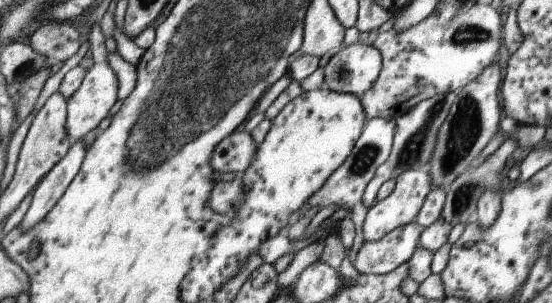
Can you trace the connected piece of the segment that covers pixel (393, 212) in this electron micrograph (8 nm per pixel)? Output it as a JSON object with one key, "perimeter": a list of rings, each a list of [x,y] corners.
{"perimeter":[[[426,167],[401,173],[395,179],[394,189],[392,189],[388,197],[369,202],[362,227],[363,241],[379,240],[386,232],[413,222],[431,186],[432,182]]]}

